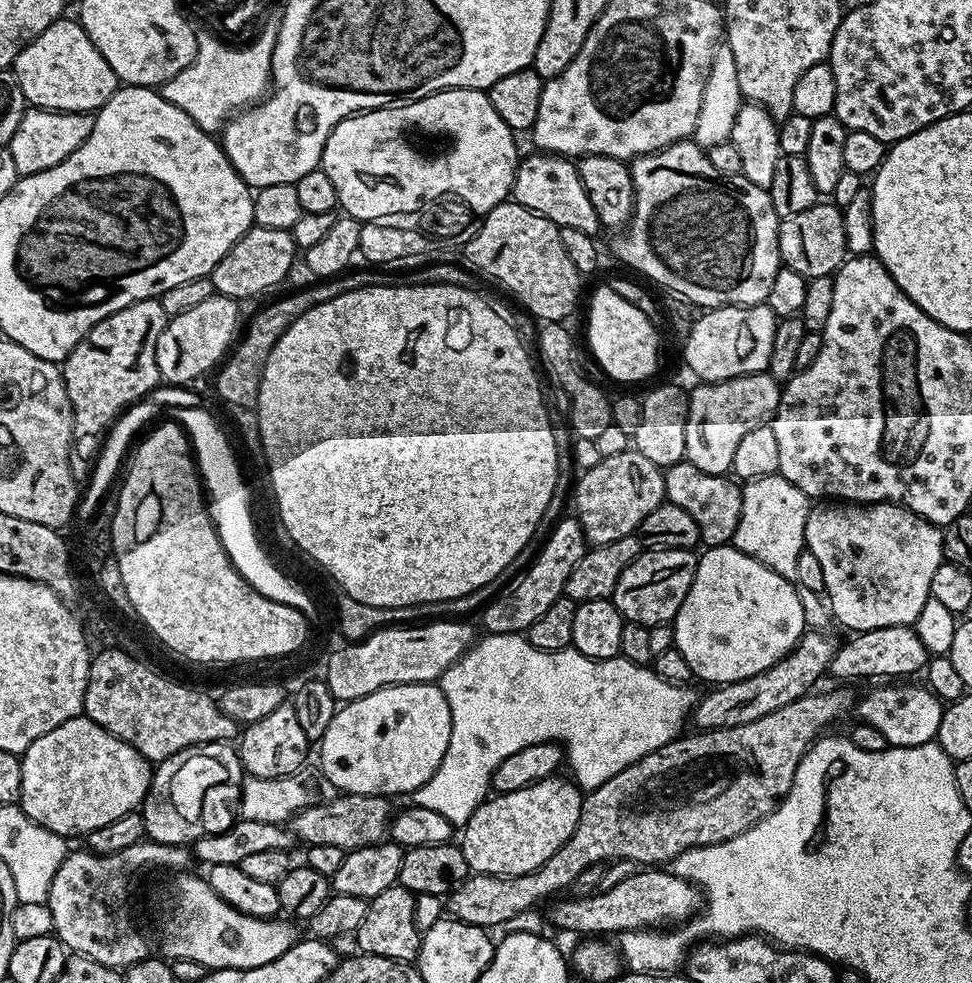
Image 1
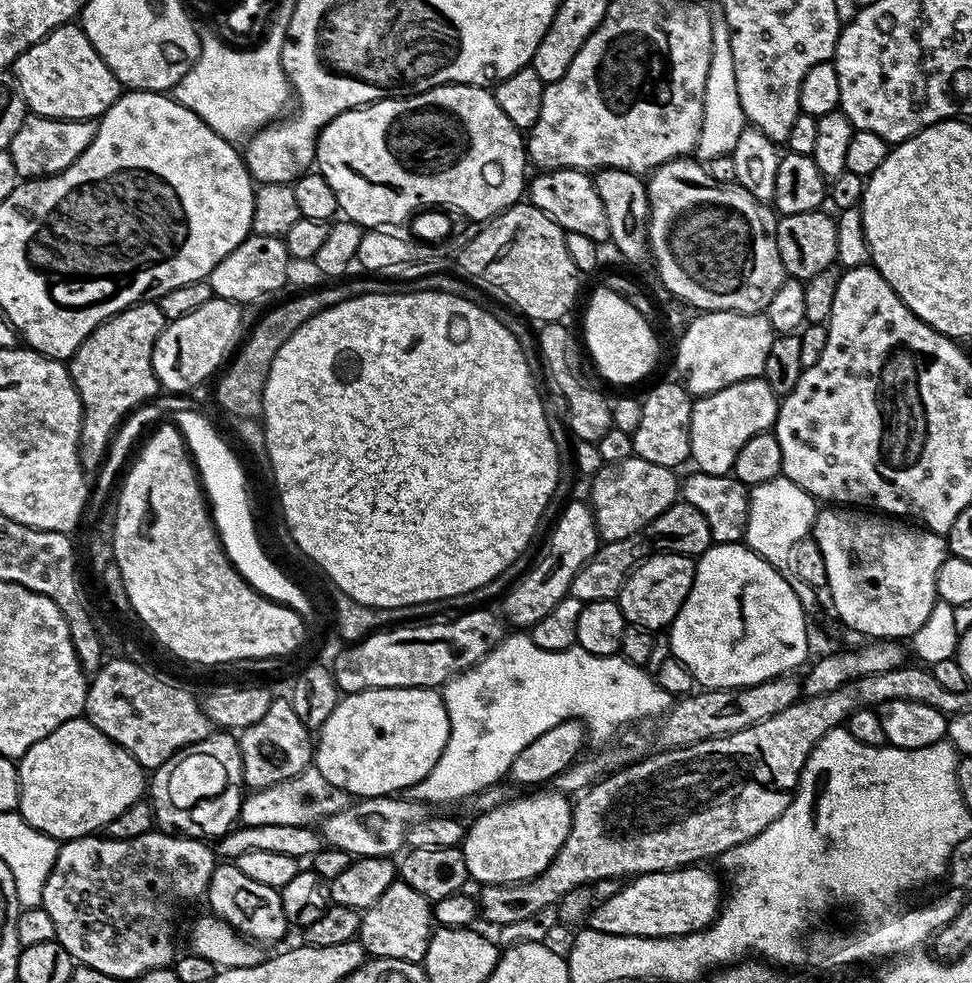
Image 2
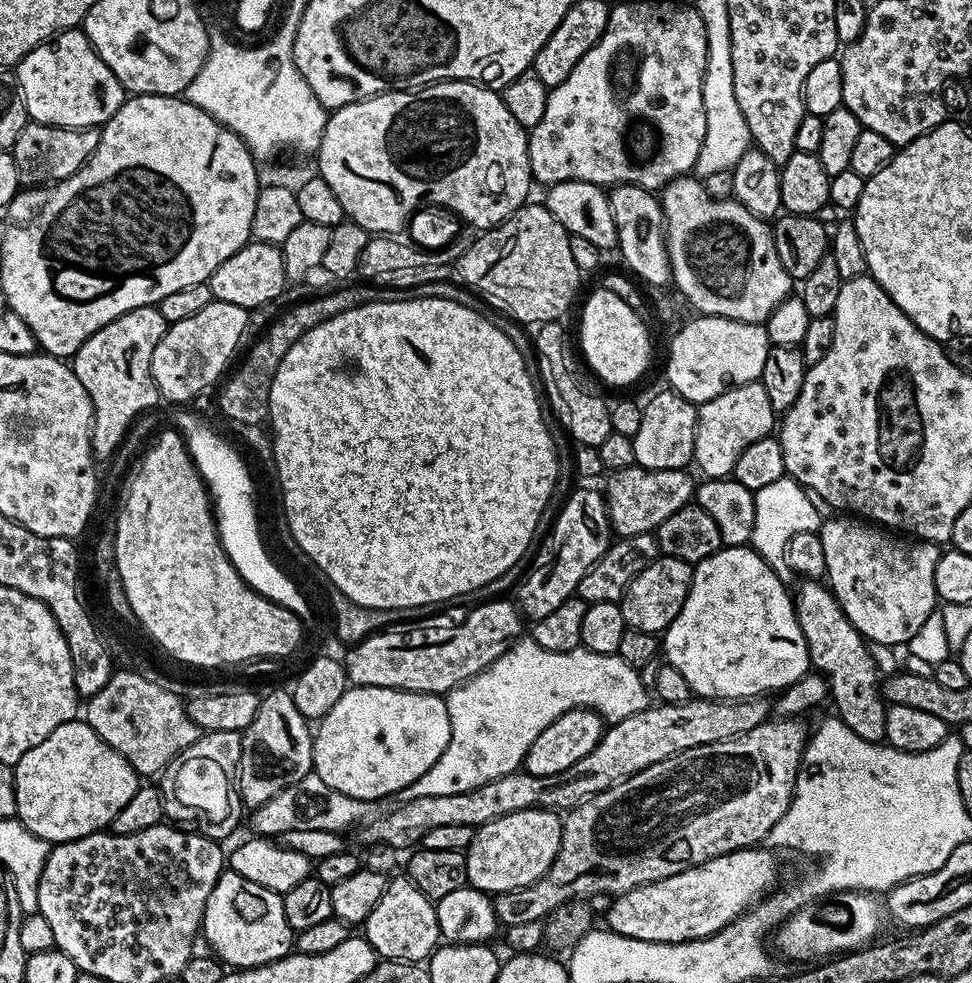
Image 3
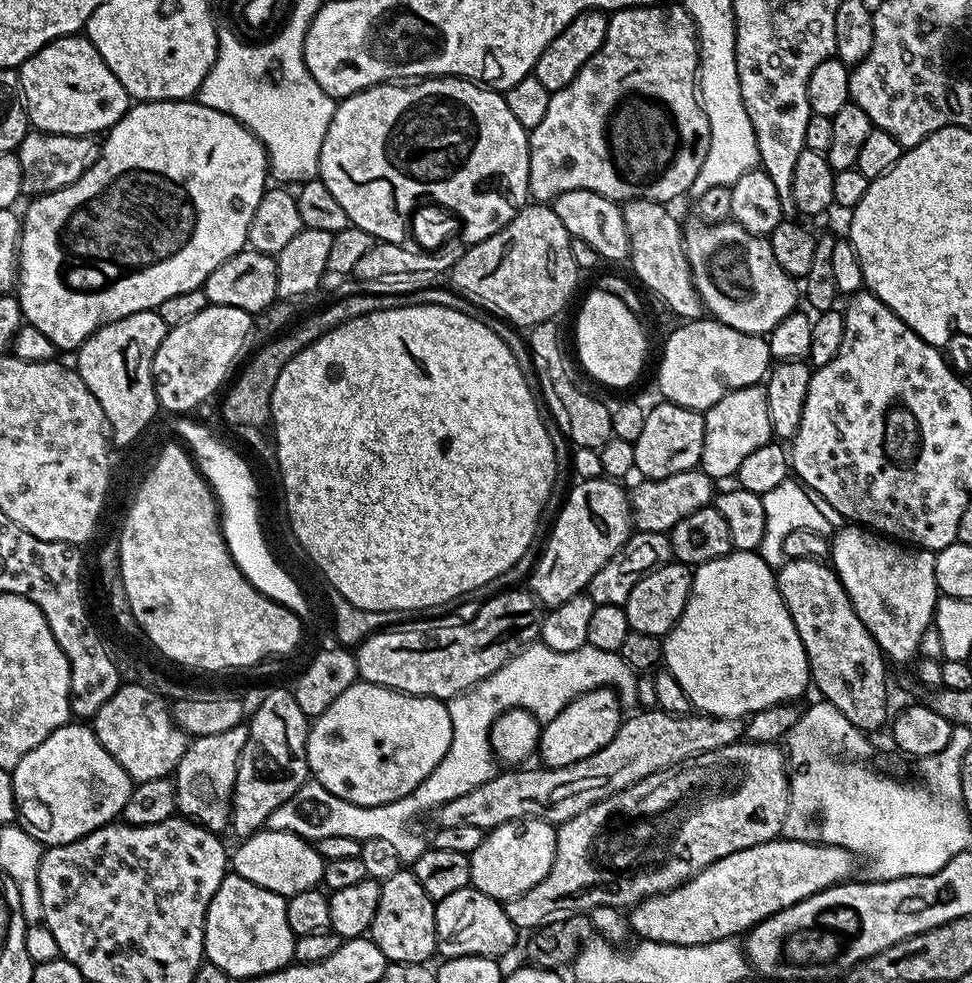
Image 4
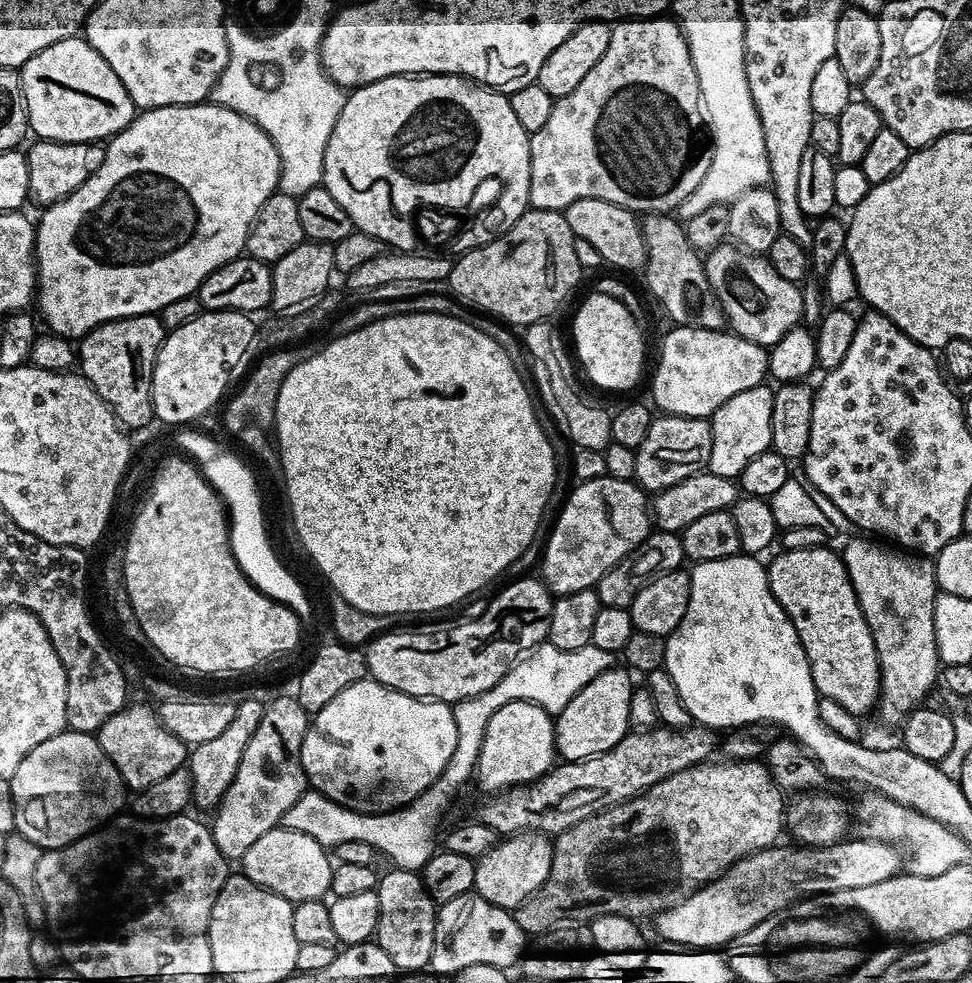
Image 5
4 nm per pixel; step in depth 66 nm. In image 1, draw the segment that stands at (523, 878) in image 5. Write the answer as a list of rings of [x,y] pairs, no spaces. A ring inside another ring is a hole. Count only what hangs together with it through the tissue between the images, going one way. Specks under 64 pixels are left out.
[[[557,774],[534,782],[522,790],[493,795],[477,806],[472,817],[462,825],[464,837],[458,840],[458,847],[462,850],[468,867],[473,873],[482,876],[526,874],[530,870],[542,866],[542,862],[546,862],[546,858],[550,858],[550,854],[554,854],[567,842],[570,834],[574,834],[574,830],[578,826],[584,796],[581,789],[571,779],[563,780],[562,777],[563,775]]]

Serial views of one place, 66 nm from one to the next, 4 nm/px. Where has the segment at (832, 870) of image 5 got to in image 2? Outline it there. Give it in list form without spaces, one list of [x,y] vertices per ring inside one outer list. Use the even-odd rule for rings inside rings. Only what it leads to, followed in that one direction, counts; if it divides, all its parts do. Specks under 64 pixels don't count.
[[[708,866],[676,868],[673,872],[647,872],[631,877],[620,886],[613,896],[593,907],[588,914],[587,927],[602,934],[623,936],[685,936],[708,927],[722,907],[720,880]]]

